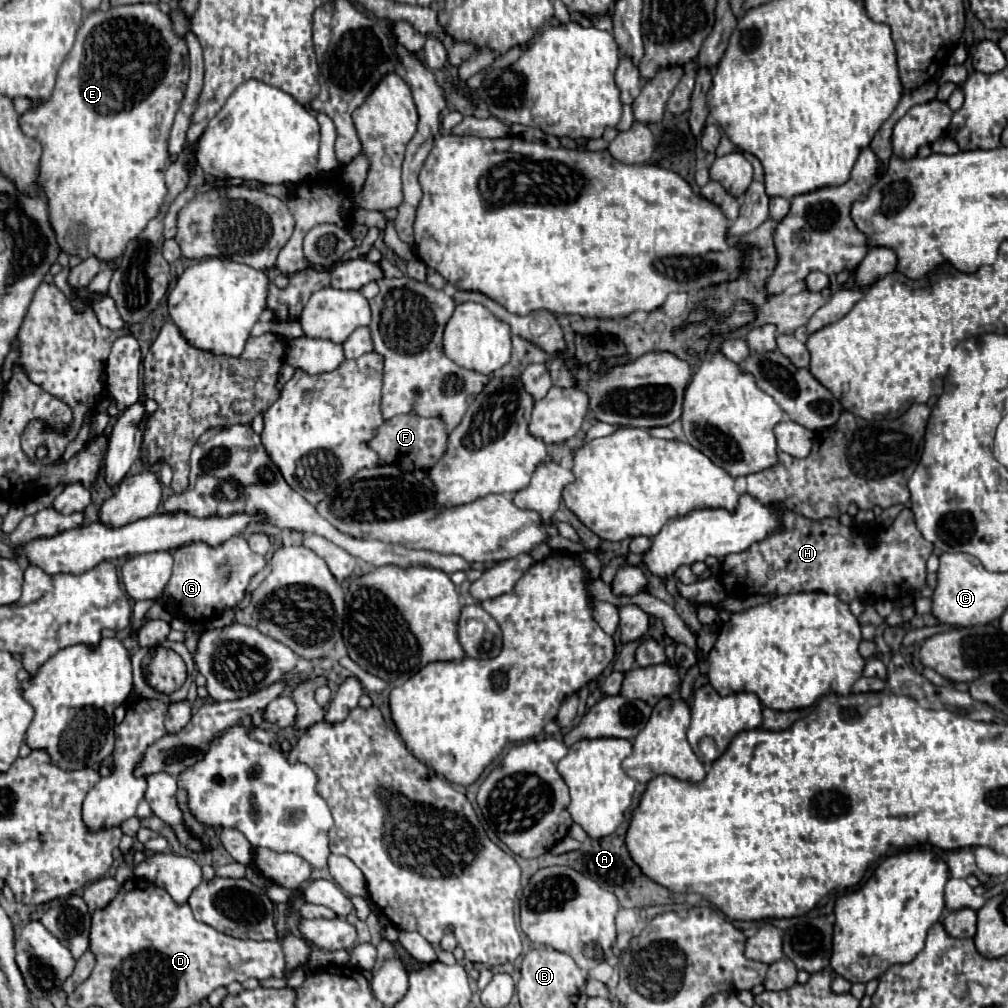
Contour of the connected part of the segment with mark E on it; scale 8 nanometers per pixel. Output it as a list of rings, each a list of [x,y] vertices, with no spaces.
[[[138,3],[138,5],[124,5],[124,7],[110,7],[106,11],[98,9],[92,11],[82,27],[76,33],[76,43],[72,47],[72,51],[68,53],[68,57],[64,59],[60,71],[58,71],[58,79],[56,79],[56,89],[52,93],[50,99],[46,101],[36,101],[36,105],[32,109],[28,109],[24,115],[20,115],[20,129],[36,139],[42,145],[42,159],[40,159],[40,185],[44,195],[48,197],[48,211],[50,211],[50,223],[56,231],[56,239],[60,249],[64,249],[70,255],[76,257],[90,257],[96,255],[102,261],[108,259],[116,259],[124,253],[126,245],[130,239],[138,237],[138,233],[146,227],[146,223],[156,217],[164,195],[166,195],[166,183],[164,183],[164,171],[170,163],[170,155],[168,155],[168,135],[174,123],[174,115],[178,111],[178,105],[184,99],[184,91],[186,91],[186,81],[188,81],[188,71],[186,71],[186,59],[188,59],[188,47],[186,41],[176,37],[170,25],[170,17],[166,13],[162,13],[156,5],[150,3]]]

